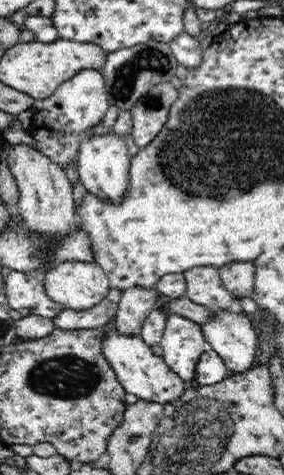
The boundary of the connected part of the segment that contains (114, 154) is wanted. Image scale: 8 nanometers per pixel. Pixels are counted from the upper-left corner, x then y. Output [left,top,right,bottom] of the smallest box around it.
[76,132,129,202]

